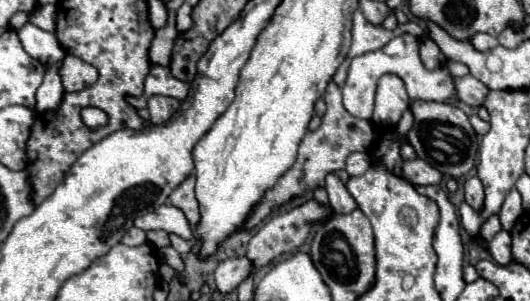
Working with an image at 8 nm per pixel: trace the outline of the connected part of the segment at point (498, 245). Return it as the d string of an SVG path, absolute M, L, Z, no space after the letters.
M500 230L500 232L494 236L494 240L488 244L488 250L490 250L492 258L494 258L498 264L502 264L502 266L506 266L508 262L512 262L510 234L508 234L506 230Z

